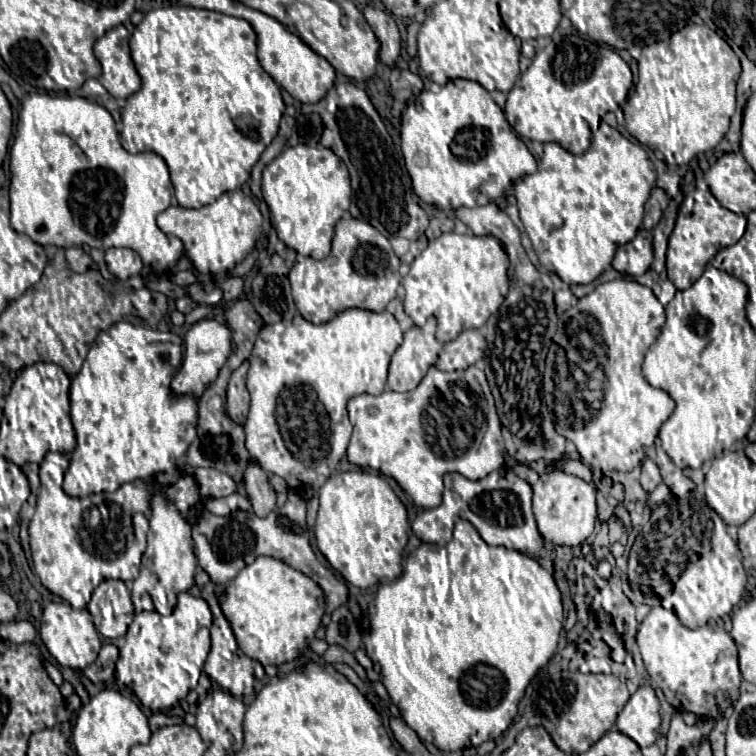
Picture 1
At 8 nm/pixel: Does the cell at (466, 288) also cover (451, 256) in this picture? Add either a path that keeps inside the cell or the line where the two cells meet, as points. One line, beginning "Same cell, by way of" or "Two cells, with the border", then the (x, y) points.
Same cell, by way of (464, 288)

